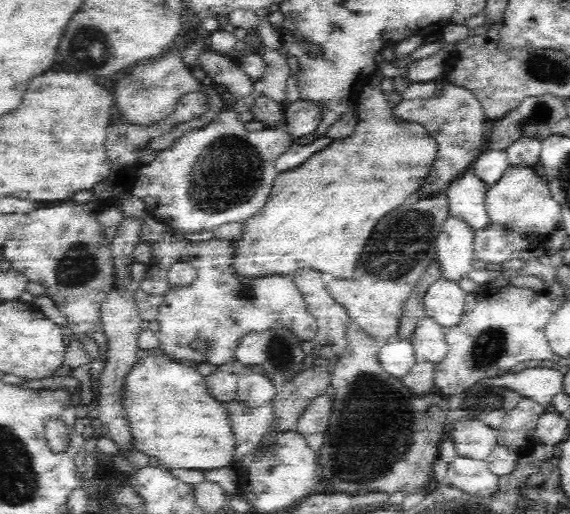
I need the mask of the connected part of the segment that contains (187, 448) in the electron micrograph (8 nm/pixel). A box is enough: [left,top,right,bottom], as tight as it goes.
[122,349,233,470]

